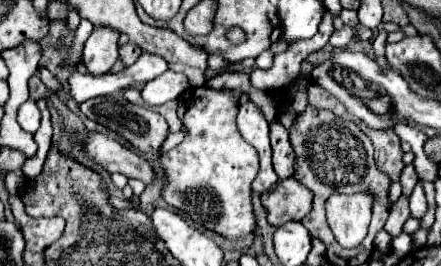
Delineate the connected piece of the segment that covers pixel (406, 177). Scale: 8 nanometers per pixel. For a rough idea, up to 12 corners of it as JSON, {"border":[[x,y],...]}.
{"border":[[412,164],[400,176],[402,195],[410,197],[419,177]]}

